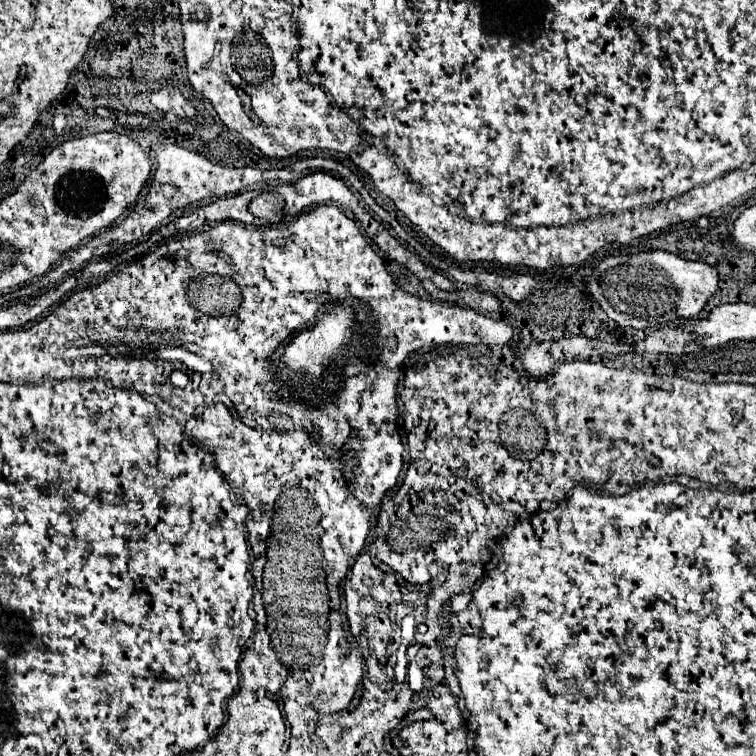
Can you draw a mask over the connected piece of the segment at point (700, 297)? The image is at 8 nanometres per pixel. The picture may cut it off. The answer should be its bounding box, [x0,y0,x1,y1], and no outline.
[586,250,718,330]

